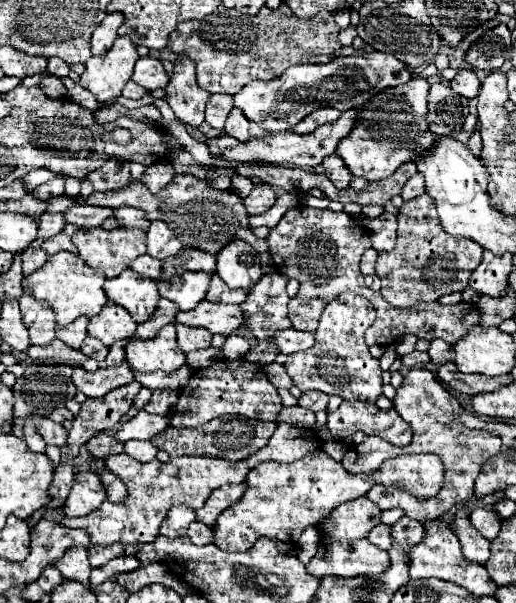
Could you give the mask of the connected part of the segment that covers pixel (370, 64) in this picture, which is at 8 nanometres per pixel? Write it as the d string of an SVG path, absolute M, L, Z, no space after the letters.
M356 53L352 57L338 57L326 65L294 65L276 81L250 81L234 95L234 106L246 119L258 123L268 133L284 133L316 107L336 107L338 111L362 107L370 97L382 89L402 85L412 79L410 67L386 53Z

